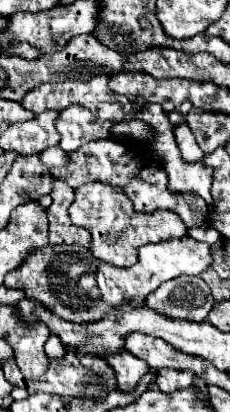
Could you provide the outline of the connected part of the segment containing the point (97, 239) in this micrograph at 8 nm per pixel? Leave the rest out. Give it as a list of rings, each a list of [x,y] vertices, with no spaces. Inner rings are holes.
[[[90,182],[86,186],[80,186],[76,190],[76,200],[68,212],[76,226],[90,230],[92,254],[114,266],[132,266],[132,262],[136,262],[136,248],[140,244],[182,238],[188,232],[184,222],[180,222],[178,214],[164,210],[152,214],[140,214],[134,210],[132,202],[128,202],[124,194],[120,194],[120,190],[112,190],[112,186],[102,186],[102,182],[98,184]]]

